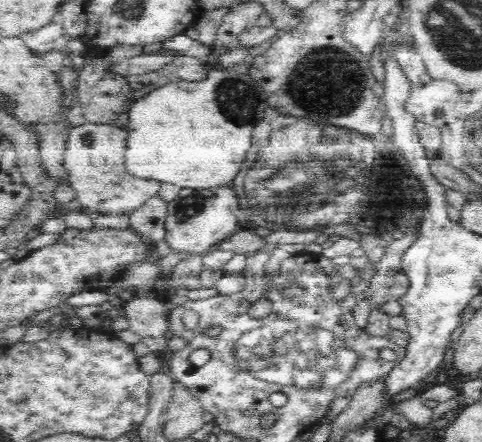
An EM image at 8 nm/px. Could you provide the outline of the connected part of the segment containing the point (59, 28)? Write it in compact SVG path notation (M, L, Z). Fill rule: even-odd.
M56 21L49 22L40 28L19 34L21 41L37 54L43 54L54 49L65 51L69 40L63 24Z

